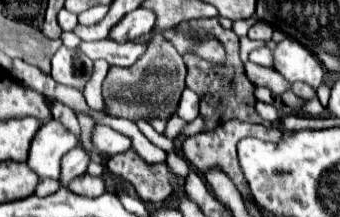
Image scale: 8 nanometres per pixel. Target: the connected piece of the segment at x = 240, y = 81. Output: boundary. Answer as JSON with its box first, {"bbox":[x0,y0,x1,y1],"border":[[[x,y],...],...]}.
{"bbox":[174,18,272,130],"border":[[[218,18],[182,22],[174,30],[188,32],[188,34],[192,34],[198,40],[204,38],[204,36],[214,36],[214,38],[218,38],[218,42],[224,46],[226,51],[226,62],[221,65],[202,60],[202,58],[198,58],[198,56],[194,56],[190,52],[186,52],[183,55],[187,68],[186,87],[200,96],[200,116],[204,118],[204,130],[214,130],[218,124],[222,124],[222,122],[226,122],[230,118],[240,118],[240,120],[246,120],[246,122],[272,126],[270,122],[262,120],[260,114],[254,108],[256,106],[256,96],[254,96],[256,86],[248,80],[248,76],[244,72],[244,65],[239,56],[239,37],[232,30],[224,30],[220,26]]]}

